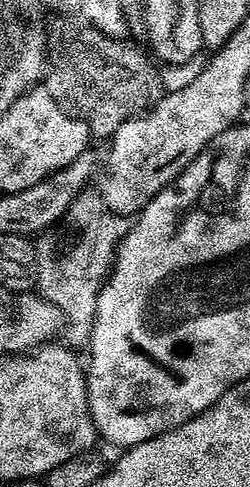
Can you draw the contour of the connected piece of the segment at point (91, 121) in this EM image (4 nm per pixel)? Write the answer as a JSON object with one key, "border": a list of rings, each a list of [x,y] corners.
{"border":[[[88,25],[69,27],[47,43],[47,70],[43,76],[43,85],[55,97],[55,101],[69,115],[82,119],[87,125],[90,136],[105,135],[112,137],[115,129],[123,125],[123,121],[143,115],[149,108],[161,100],[163,88],[157,71],[153,68],[154,60],[144,50],[125,43],[124,38],[111,39],[103,32]]]}

